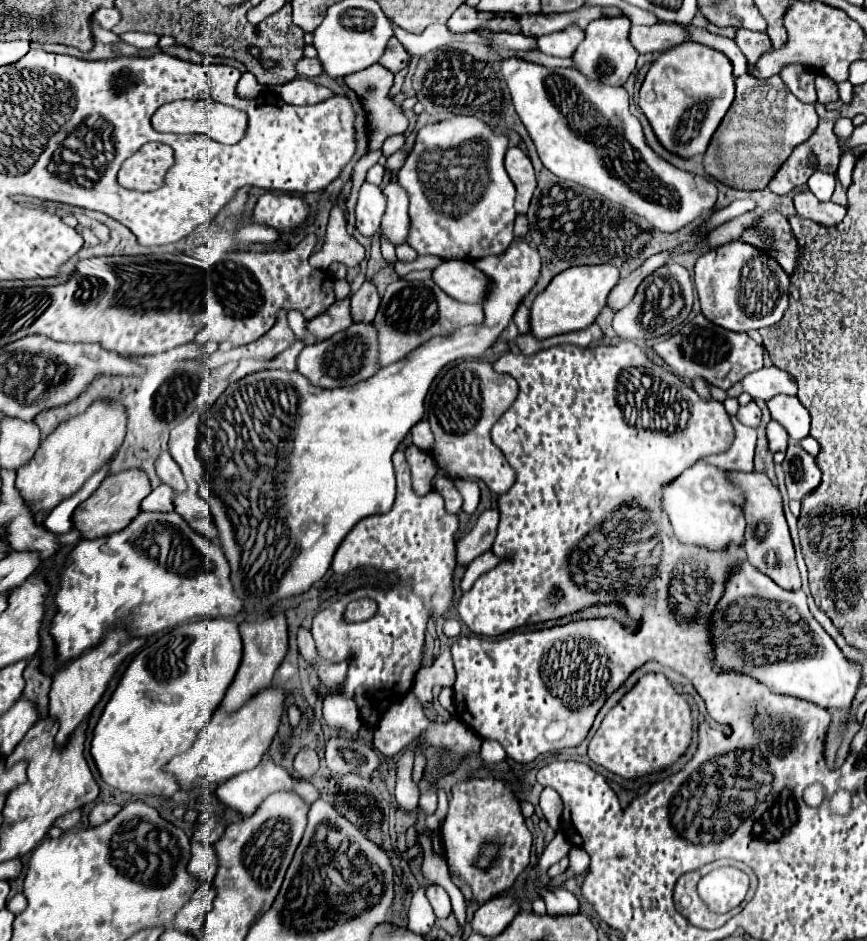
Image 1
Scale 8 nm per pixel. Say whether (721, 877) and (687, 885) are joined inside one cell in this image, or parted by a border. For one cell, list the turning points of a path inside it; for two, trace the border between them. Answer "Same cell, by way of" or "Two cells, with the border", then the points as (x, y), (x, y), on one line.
Two cells, with the border (719, 868), (709, 871), (699, 881), (698, 894), (712, 912), (721, 915), (728, 913), (732, 909), (739, 906), (744, 901), (750, 885), (749, 876)

